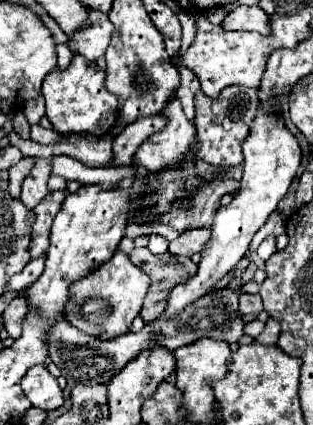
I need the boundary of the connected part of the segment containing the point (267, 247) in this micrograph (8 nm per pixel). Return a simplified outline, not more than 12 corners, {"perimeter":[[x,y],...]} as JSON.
{"perimeter":[[275,235],[259,245],[257,255],[267,261],[273,253],[275,247]]}

